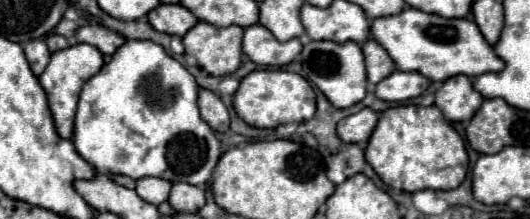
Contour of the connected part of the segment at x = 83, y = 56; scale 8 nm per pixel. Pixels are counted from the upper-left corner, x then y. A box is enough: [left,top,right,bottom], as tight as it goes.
[38,43,104,139]

